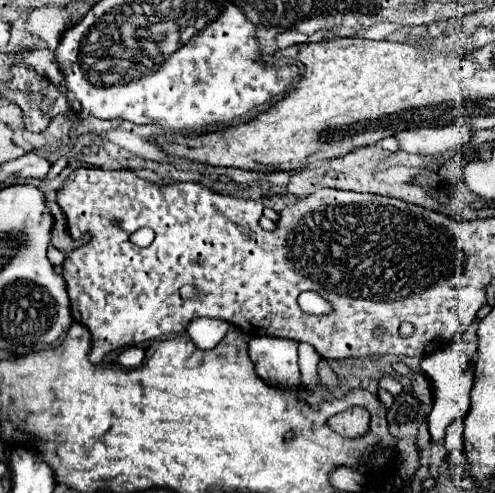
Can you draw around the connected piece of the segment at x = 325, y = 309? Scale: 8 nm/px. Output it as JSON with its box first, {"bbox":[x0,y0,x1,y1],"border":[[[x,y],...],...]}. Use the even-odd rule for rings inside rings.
{"bbox":[298,292,332,314],"border":[[[302,292],[298,298],[298,304],[308,314],[328,314],[332,310],[330,304],[316,292]]]}

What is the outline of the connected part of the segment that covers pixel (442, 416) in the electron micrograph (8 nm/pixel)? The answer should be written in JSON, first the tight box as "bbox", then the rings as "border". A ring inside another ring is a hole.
{"bbox":[420,346,474,442],"border":[[[444,346],[428,356],[422,358],[420,362],[422,372],[432,380],[432,412],[428,414],[428,430],[434,442],[440,442],[446,438],[446,428],[450,422],[456,418],[462,418],[470,410],[470,390],[474,384],[474,372],[472,372],[472,358],[464,352],[458,350],[456,346]]]}

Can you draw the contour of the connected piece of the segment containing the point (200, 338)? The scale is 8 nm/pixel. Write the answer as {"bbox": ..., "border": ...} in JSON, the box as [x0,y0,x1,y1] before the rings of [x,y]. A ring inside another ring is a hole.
{"bbox":[186,318,234,350],"border":[[[196,318],[192,324],[186,328],[188,336],[194,340],[198,348],[210,350],[214,348],[228,330],[232,330],[234,324],[228,324],[228,320],[216,320],[216,318]]]}

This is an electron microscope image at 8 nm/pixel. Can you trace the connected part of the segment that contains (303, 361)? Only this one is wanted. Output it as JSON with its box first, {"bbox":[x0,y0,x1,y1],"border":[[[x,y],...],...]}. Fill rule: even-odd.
{"bbox":[298,344,320,388],"border":[[[300,344],[298,346],[300,354],[300,372],[302,372],[302,386],[312,388],[318,384],[318,362],[320,356],[310,344]]]}

